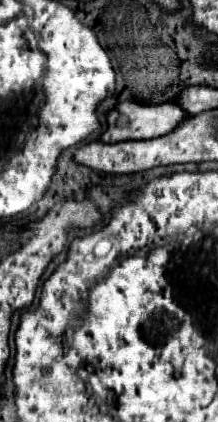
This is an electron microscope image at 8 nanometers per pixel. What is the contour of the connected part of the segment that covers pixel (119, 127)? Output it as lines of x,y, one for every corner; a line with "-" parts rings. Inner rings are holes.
121,102
107,116
107,130
103,132
103,142
123,142
123,140
151,140
157,136
171,134
183,124
189,114
179,104
159,104
147,106
137,102

